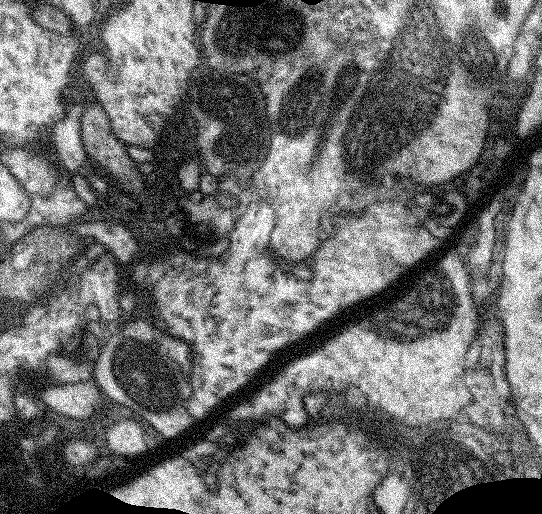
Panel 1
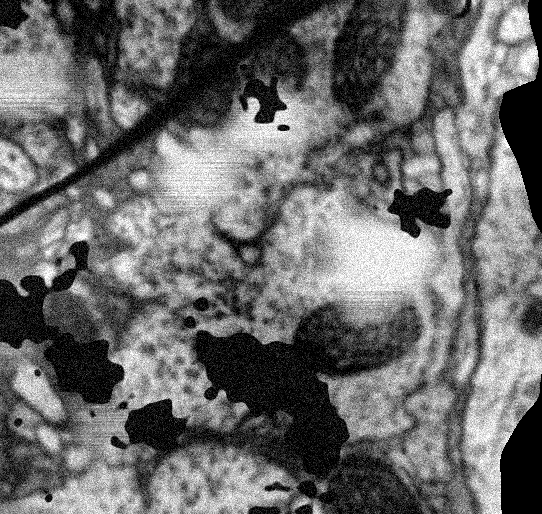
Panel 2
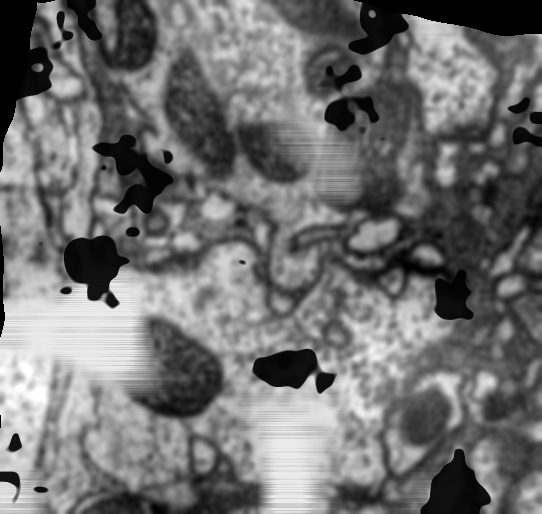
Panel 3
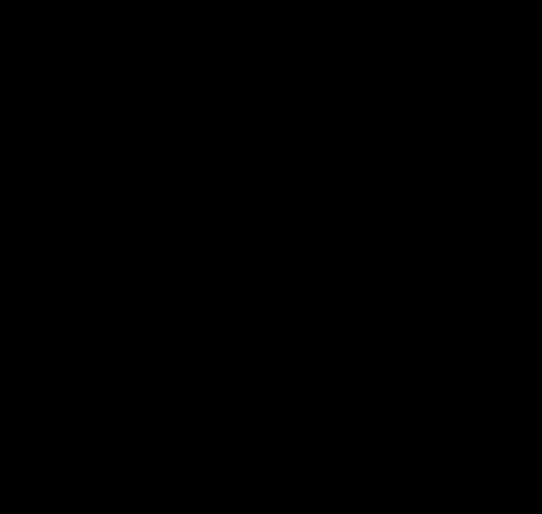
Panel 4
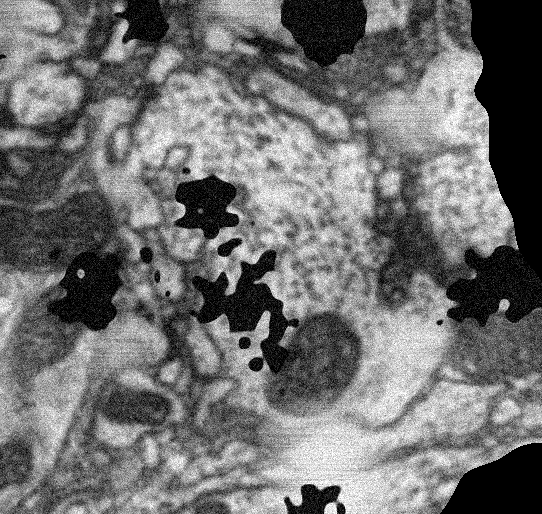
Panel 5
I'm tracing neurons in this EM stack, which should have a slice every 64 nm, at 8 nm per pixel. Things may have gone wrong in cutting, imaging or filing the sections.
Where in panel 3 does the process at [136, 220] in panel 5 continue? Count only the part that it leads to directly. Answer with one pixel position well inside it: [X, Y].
[375, 235]

